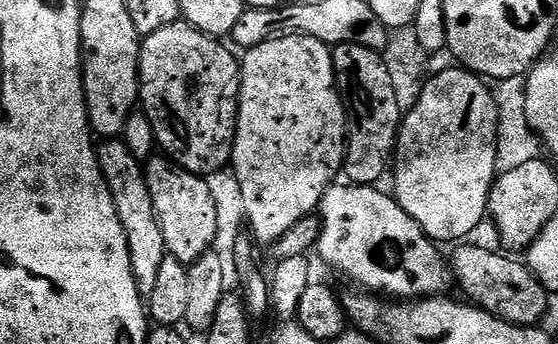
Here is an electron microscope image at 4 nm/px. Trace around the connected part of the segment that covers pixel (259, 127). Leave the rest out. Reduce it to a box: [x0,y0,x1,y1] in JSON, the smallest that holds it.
[231,35,347,245]

